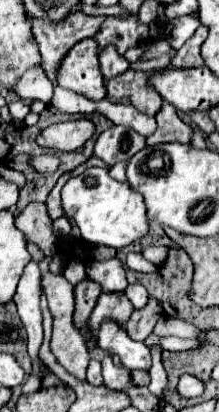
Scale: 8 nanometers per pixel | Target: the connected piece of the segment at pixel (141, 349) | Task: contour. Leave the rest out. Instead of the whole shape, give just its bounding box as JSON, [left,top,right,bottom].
[99,322,151,370]

